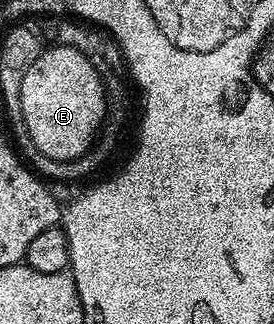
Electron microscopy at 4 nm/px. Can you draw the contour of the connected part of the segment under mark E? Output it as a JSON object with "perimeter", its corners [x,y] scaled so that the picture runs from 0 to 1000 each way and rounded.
{"perimeter":[[[175,139],[77,247],[77,358],[120,444],[193,497],[266,497],[336,460],[391,355],[358,213],[274,142]]]}

